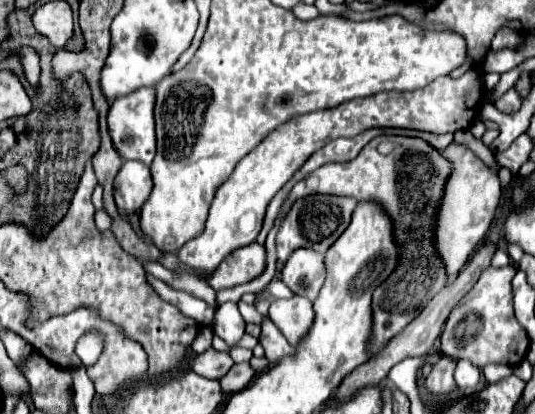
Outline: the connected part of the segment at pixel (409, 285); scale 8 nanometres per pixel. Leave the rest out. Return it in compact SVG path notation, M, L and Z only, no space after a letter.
M395 135L375 137L373 141L369 141L369 147L365 147L365 151L361 151L361 155L357 155L357 159L349 163L329 163L319 167L303 181L299 181L287 195L281 207L281 213L277 215L275 225L269 231L265 241L265 249L267 249L265 271L249 283L217 291L217 303L219 305L227 301L237 303L245 293L259 293L271 283L271 279L275 277L275 265L277 265L275 235L279 231L281 219L289 213L289 207L297 199L315 195L315 193L347 195L347 197L355 197L357 201L373 199L373 201L379 201L383 209L389 213L389 217L393 219L395 237L397 237L397 243L401 245L401 265L381 287L373 291L371 347L373 347L373 353L377 353L391 337L395 337L403 327L407 327L423 311L425 303L429 303L429 299L433 299L433 295L437 295L447 283L443 261L437 257L437 253L433 253L431 229L435 223L437 205L443 195L443 185L449 173L451 173L449 161L443 159L443 155L437 153L437 149L429 147L429 143L415 137L395 137Z

